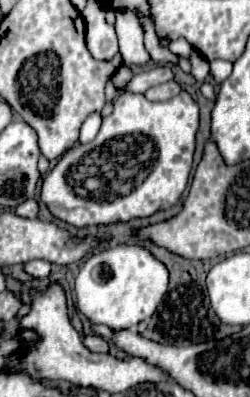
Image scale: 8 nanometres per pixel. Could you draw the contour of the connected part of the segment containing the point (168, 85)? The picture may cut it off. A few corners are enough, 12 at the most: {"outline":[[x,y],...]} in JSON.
{"outline":[[178,82],[152,86],[144,96],[152,102],[170,100],[180,94]]}

